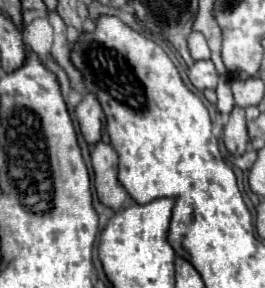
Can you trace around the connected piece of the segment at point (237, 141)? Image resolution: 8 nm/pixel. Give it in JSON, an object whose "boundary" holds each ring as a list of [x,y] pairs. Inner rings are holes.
{"boundary":[[[236,106],[230,114],[230,120],[224,128],[224,146],[230,154],[234,156],[242,156],[248,144],[248,132],[246,132],[246,118],[244,118],[244,110],[240,106]]]}

